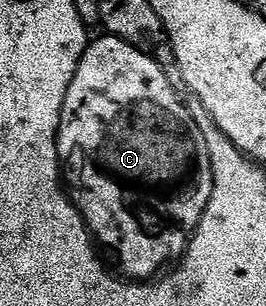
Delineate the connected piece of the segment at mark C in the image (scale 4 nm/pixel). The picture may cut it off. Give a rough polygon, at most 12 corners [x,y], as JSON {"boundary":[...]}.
{"boundary":[[88,41],[61,178],[124,279],[182,259],[205,136],[154,57]]}

